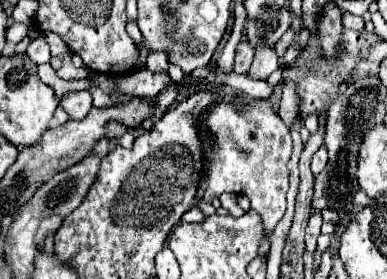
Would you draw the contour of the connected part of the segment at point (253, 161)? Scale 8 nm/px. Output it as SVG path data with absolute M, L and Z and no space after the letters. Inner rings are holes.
M253 99L241 107L225 101L213 103L199 119L199 129L213 141L211 153L205 153L203 177L207 181L207 191L203 199L211 203L211 197L219 197L225 191L249 197L251 209L255 209L263 221L263 239L257 255L267 255L267 233L273 231L285 215L285 193L289 187L287 161L293 149L289 127L273 111L271 101Z

